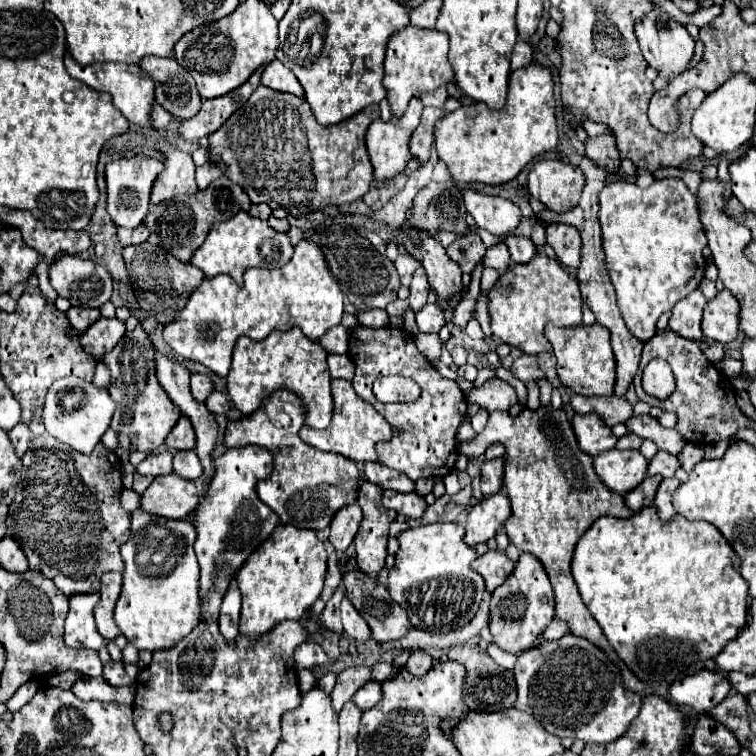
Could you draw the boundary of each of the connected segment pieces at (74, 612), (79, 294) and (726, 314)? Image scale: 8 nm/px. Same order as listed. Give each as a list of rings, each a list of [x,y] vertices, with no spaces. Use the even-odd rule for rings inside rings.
[[[98,593],[70,597],[70,613],[66,617],[66,627],[64,627],[64,643],[68,647],[72,649],[88,647],[94,651],[106,647],[104,637],[96,631],[92,615],[96,603],[98,603]]]
[[[64,257],[54,261],[48,269],[50,285],[58,297],[74,297],[74,307],[94,307],[110,301],[112,277],[104,265],[94,261],[82,261],[78,257]]]
[[[722,289],[712,301],[708,301],[702,317],[702,333],[704,337],[718,341],[718,343],[730,343],[738,335],[738,311],[740,305],[736,297]]]

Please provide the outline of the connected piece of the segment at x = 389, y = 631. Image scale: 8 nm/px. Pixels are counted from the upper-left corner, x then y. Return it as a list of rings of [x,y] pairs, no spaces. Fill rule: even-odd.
[[[346,571],[342,575],[342,581],[344,581],[344,587],[346,587],[346,595],[348,599],[352,601],[352,605],[358,609],[358,613],[364,617],[364,621],[368,623],[370,631],[372,631],[372,639],[378,641],[378,643],[386,643],[386,641],[394,641],[394,639],[400,639],[408,633],[408,629],[412,627],[408,623],[408,615],[404,613],[404,609],[394,603],[388,595],[388,589],[376,579],[376,577],[370,577],[370,575],[364,575],[362,571]]]

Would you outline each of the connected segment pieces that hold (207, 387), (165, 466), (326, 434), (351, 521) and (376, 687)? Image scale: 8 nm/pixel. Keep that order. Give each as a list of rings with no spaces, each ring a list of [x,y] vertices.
[[[194,373],[194,375],[190,375],[190,387],[192,387],[194,399],[204,401],[210,395],[210,391],[212,391],[212,381],[208,379],[208,375]]]
[[[150,453],[150,455],[136,467],[136,471],[142,473],[142,475],[152,475],[152,477],[172,473],[172,455],[170,455],[170,453]]]
[[[334,379],[332,381],[332,399],[334,399],[334,411],[332,411],[332,423],[318,431],[310,427],[300,429],[300,439],[320,451],[330,451],[330,453],[340,453],[348,457],[350,461],[356,463],[366,463],[366,461],[378,461],[376,455],[376,443],[392,439],[392,425],[364,399],[360,399],[352,387],[350,381],[344,379]]]
[[[352,503],[336,511],[330,523],[330,537],[328,537],[328,541],[336,547],[336,551],[344,551],[354,541],[360,521],[362,521],[362,511],[358,503]]]
[[[370,681],[370,683],[366,683],[364,687],[360,687],[360,689],[354,693],[352,701],[354,701],[362,711],[366,711],[366,709],[372,709],[372,707],[380,701],[380,695],[382,695],[382,691],[380,691],[380,681]]]

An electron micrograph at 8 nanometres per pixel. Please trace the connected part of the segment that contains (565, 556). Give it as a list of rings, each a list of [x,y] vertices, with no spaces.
[[[540,407],[536,411],[524,409],[518,417],[510,417],[508,413],[490,413],[486,429],[478,433],[470,443],[462,443],[462,453],[468,457],[480,455],[492,443],[506,445],[508,455],[504,467],[504,485],[510,497],[512,515],[506,521],[506,533],[520,551],[532,553],[544,565],[556,597],[556,617],[568,625],[572,635],[580,635],[606,651],[606,655],[618,665],[624,687],[636,693],[652,691],[668,699],[668,683],[644,683],[636,679],[620,661],[620,657],[610,649],[602,629],[582,601],[570,569],[578,539],[598,517],[628,517],[632,513],[626,507],[624,497],[610,491],[598,479],[592,467],[592,457],[580,451],[572,425],[562,411],[556,411],[552,407]]]

